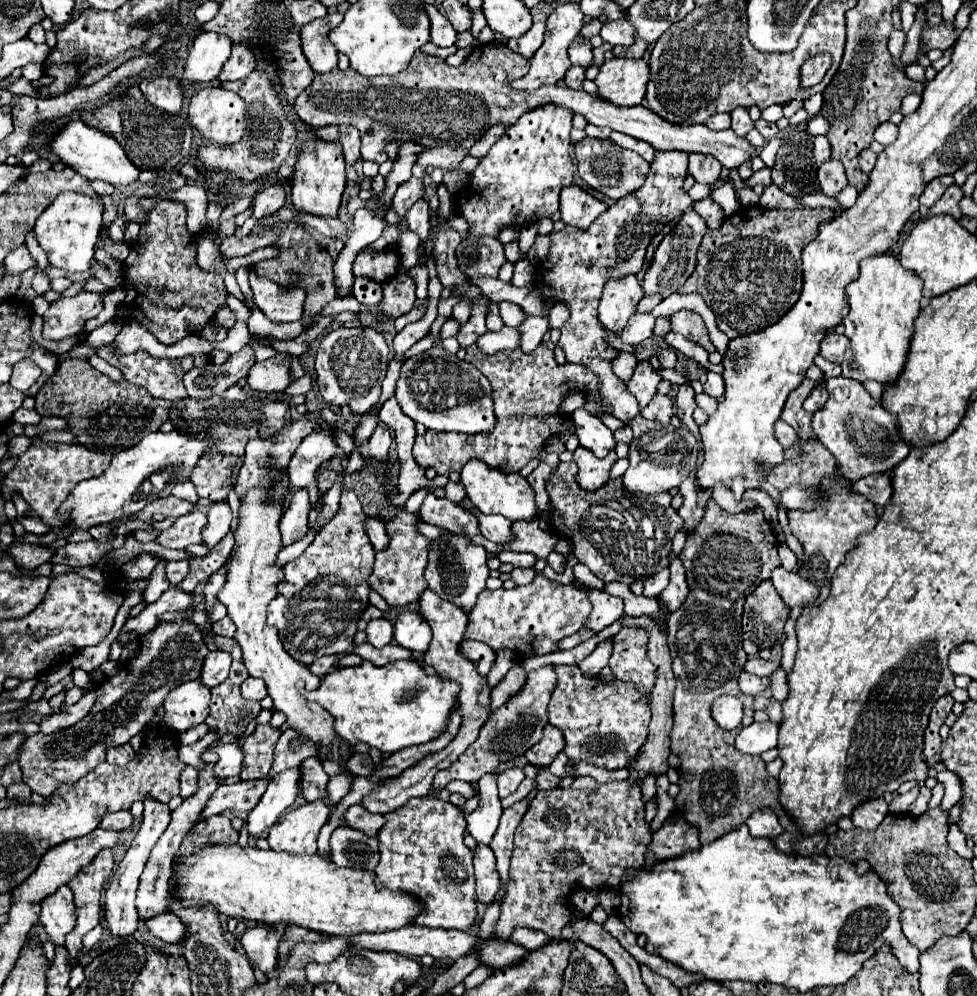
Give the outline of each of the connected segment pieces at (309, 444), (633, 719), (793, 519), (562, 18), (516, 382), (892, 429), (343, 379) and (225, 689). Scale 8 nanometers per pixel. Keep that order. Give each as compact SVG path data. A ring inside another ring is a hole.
M320 430L320 432L312 432L310 436L306 436L288 464L290 490L296 492L298 488L312 486L316 468L322 462L330 460L334 454L338 454L338 450L330 432Z
M560 664L552 668L558 676L558 684L548 704L548 722L564 734L564 754L572 762L572 768L586 760L606 770L618 770L628 766L634 756L640 756L650 724L646 696L642 696L630 682L606 682L600 676L584 676L576 664Z
M826 476L822 482L826 480L828 480L828 498L822 506L818 506L812 512L802 512L802 510L788 512L790 530L804 548L804 564L796 572L800 576L806 576L818 588L830 582L832 574L844 562L846 554L852 548L856 548L858 536L874 530L874 526L878 524L876 508L864 496L852 492L846 480L842 480L840 476Z
M568 2L568 4L560 4L552 10L552 14L546 20L546 34L544 34L544 44L536 50L536 54L530 58L530 70L524 78L514 80L512 86L518 90L536 90L540 86L550 86L556 84L558 80L564 78L564 74L568 72L570 58L568 58L568 48L570 44L576 40L576 36L580 34L584 26L584 14L580 10L578 2Z
M472 344L466 348L466 360L472 362L492 384L494 390L494 412L498 424L492 432L486 434L464 434L458 432L434 432L427 429L426 434L416 436L414 442L414 460L422 466L434 466L438 474L460 472L470 458L478 458L492 468L502 468L506 472L518 472L528 464L530 458L546 446L550 436L562 436L564 422L568 414L560 410L560 400L576 390L588 396L586 410L592 414L608 412L600 404L598 380L590 370L577 364L559 365L554 359L554 352L540 344L531 354L524 354L520 349L496 352L494 356L482 356L478 346Z
M828 378L826 388L830 392L828 402L814 412L812 428L816 438L834 454L840 472L856 480L866 474L878 474L892 470L910 452L896 430L896 418L876 402L860 382L850 378Z
M346 328L330 330L320 340L316 352L316 374L320 396L330 406L350 406L350 412L364 416L380 398L382 380L390 362L390 350L382 332L374 328Z
M208 614L208 630L204 632L204 638L206 638L206 636L214 640L214 644L218 646L218 650L224 650L224 652L228 652L228 654L232 656L232 666L230 666L230 674L228 674L228 678L226 678L222 684L218 684L216 688L212 688L210 714L208 714L208 718L206 718L204 722L206 722L208 728L210 728L212 732L216 732L218 736L224 736L224 734L242 736L244 730L246 730L246 726L248 726L248 722L254 720L254 718L258 716L258 712L262 710L258 702L248 702L248 700L244 700L244 698L240 696L240 684L248 678L246 666L242 664L242 650L238 648L238 642L236 642L234 638L218 636L218 634L212 632L212 618L210 618L210 614Z

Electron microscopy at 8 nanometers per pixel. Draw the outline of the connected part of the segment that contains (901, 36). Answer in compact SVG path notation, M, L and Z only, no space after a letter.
M893 30L889 36L888 48L890 48L890 54L894 58L894 64L900 66L900 58L902 58L902 50L904 50L904 44L906 44L906 34L901 30Z

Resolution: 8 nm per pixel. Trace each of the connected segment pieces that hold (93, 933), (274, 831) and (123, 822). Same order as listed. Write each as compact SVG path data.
M97 925L93 928L86 936L84 936L82 941L82 951L83 953L78 956L78 961L84 957L84 955L89 952L93 948L95 944L97 944L102 936L103 928L100 925Z
M314 800L296 810L290 810L280 822L270 828L270 848L290 854L316 854L318 832L330 816L330 808L326 804L330 802Z
M122 810L122 812L108 812L106 816L102 816L100 828L104 830L126 830L132 826L132 814L130 810Z

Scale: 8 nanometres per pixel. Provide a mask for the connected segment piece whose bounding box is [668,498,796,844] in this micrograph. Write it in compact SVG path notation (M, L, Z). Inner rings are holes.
M712 498L706 502L706 516L700 520L698 528L688 536L686 540L686 546L680 554L680 560L684 562L684 568L686 568L686 578L688 578L688 586L690 586L690 592L688 592L688 598L686 602L668 616L668 646L670 646L670 654L672 654L672 660L674 660L674 674L676 674L676 690L674 690L674 728L672 728L672 752L680 756L682 764L680 764L680 794L676 796L676 810L678 814L682 814L690 824L694 824L698 830L700 830L700 842L702 844L710 844L714 840L718 840L720 836L724 836L726 832L732 832L736 828L740 828L752 812L756 810L762 810L762 808L770 808L772 812L776 812L780 824L784 826L784 830L796 830L794 822L790 820L790 816L782 810L782 806L778 804L778 780L772 778L768 772L766 772L766 764L760 756L748 756L748 754L742 754L736 750L734 746L734 738L736 738L736 730L724 730L720 728L718 724L714 724L714 718L712 718L712 702L720 696L736 696L734 690L740 690L738 688L738 676L742 672L742 666L744 662L748 660L746 652L742 650L742 628L740 628L740 616L742 616L742 604L746 600L746 592L750 594L762 580L768 580L772 570L780 566L780 560L778 560L778 538L776 534L772 532L772 526L766 522L764 514L762 514L762 508L756 506L754 510L746 510L746 512L738 512L738 514L728 514L726 510L722 510Z

